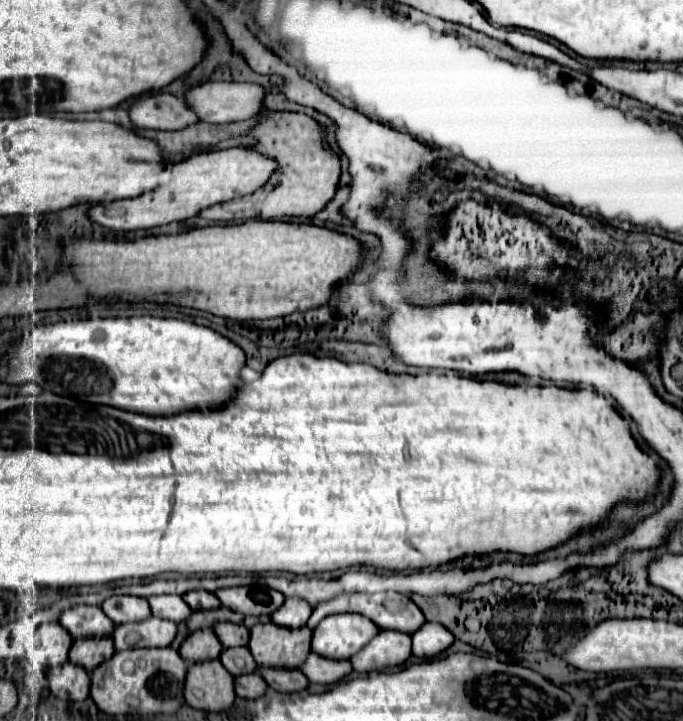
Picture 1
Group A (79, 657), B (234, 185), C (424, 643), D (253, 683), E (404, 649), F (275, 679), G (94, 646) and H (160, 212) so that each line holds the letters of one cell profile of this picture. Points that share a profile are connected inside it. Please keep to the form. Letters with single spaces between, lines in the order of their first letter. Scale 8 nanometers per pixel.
A G
B H
C
D
E
F

